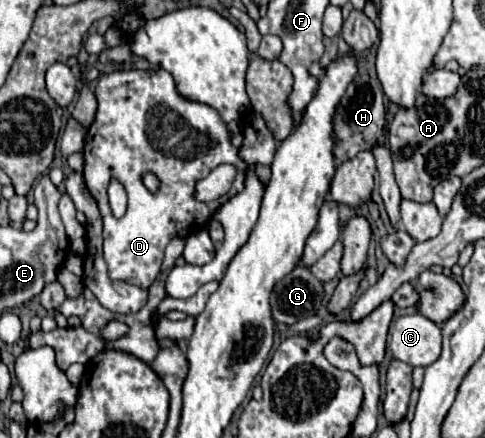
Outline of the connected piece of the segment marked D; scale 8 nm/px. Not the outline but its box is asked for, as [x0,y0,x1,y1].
[84,68,246,288]

